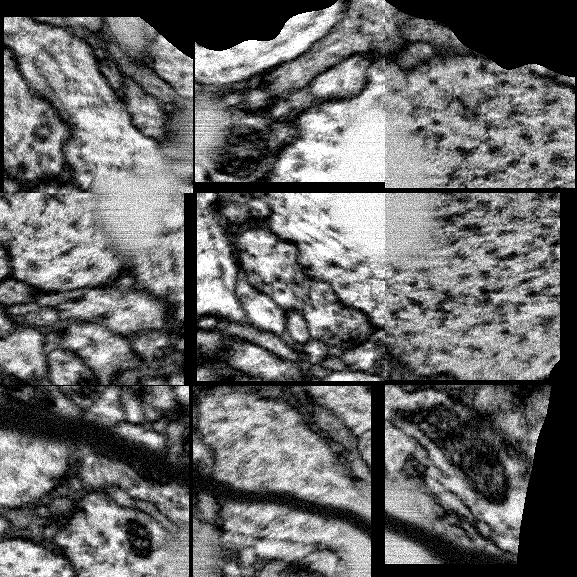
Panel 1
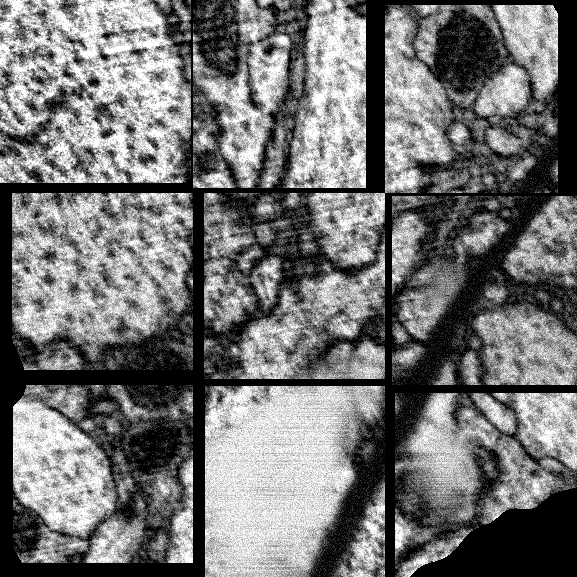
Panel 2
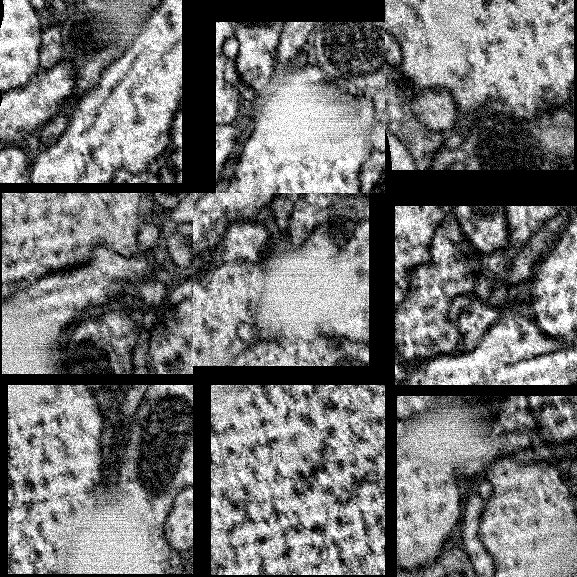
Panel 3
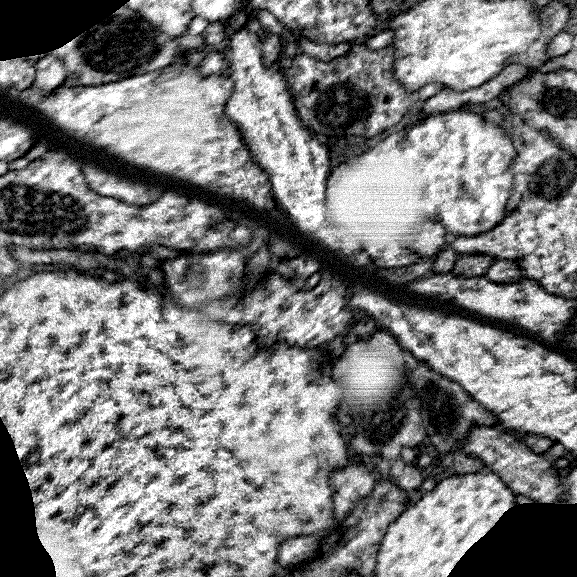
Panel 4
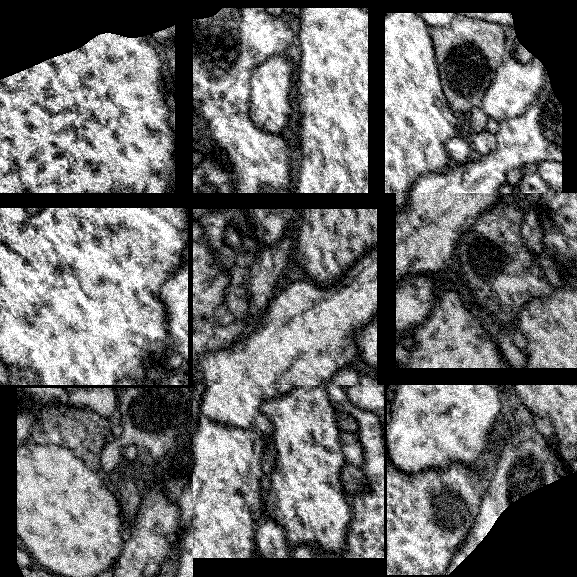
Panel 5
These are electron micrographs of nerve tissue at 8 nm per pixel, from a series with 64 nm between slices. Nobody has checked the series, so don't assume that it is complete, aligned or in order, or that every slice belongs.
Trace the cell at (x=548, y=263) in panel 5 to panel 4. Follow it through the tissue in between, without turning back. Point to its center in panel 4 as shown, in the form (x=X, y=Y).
(x=380, y=39)

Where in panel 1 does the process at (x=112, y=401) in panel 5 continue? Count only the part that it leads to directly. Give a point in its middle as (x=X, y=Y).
(x=345, y=78)

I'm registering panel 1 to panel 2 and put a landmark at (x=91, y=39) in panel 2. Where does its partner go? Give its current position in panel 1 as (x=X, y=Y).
(x=516, y=320)

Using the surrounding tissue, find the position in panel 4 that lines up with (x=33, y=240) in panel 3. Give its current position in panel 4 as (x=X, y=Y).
(x=227, y=177)

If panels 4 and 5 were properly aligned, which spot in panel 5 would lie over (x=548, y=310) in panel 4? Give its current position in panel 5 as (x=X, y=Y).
(x=328, y=537)

